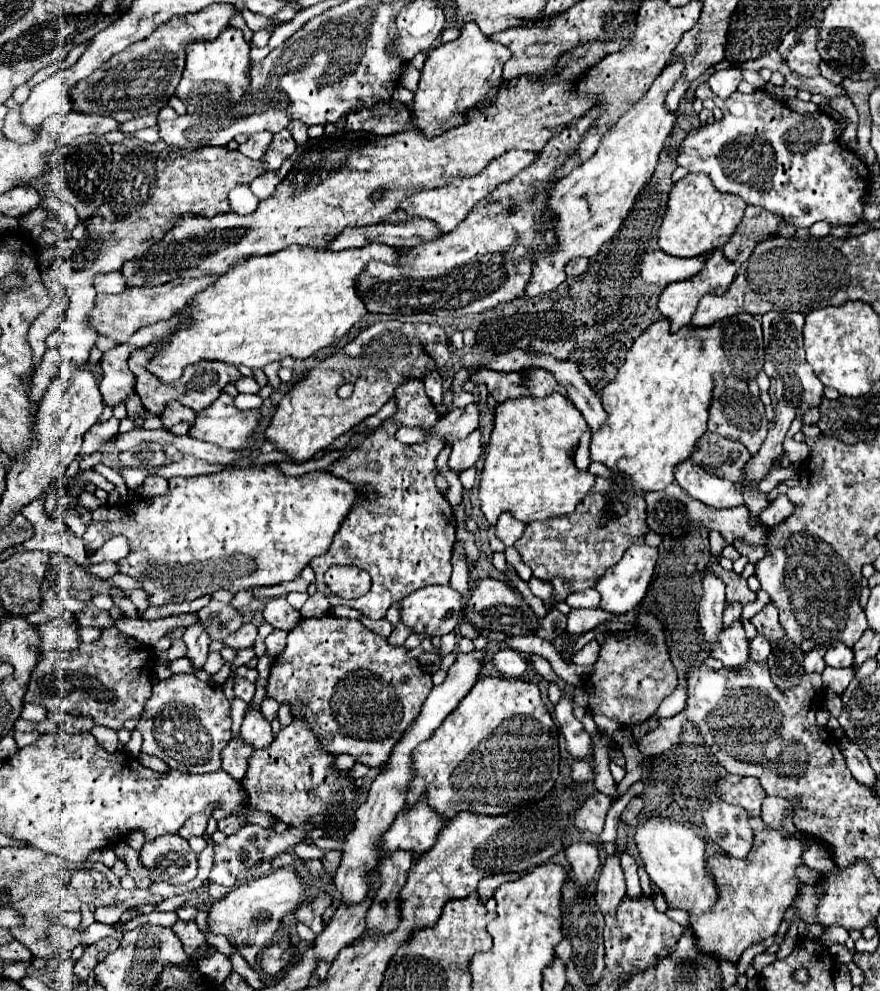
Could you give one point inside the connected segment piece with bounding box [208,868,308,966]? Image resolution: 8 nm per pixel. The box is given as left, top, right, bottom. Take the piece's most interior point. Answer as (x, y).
(249, 915)

